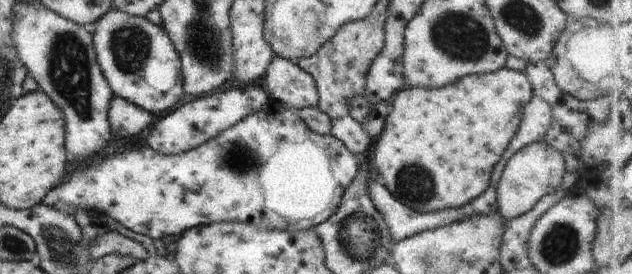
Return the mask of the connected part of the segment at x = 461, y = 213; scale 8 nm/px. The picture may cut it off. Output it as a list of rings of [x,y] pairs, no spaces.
[[[372,180],[369,183],[369,195],[384,217],[390,230],[392,244],[427,230],[462,221],[469,215],[466,206],[429,213],[415,211],[396,200],[384,185]]]

